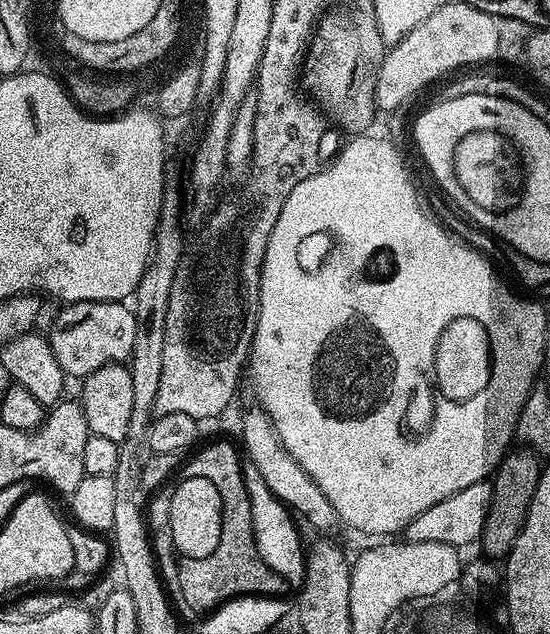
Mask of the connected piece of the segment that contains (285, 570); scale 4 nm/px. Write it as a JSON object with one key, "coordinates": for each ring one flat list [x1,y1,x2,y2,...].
{"coordinates":[[244,462,242,480,246,480,246,496,250,496,248,515,254,520,254,540,262,560,266,560,266,566,274,568,274,572,286,580,289,588,300,588,307,574,306,546,300,543,300,530,296,527,293,511,280,501,266,480,262,480,262,472,258,472,252,462]]}

